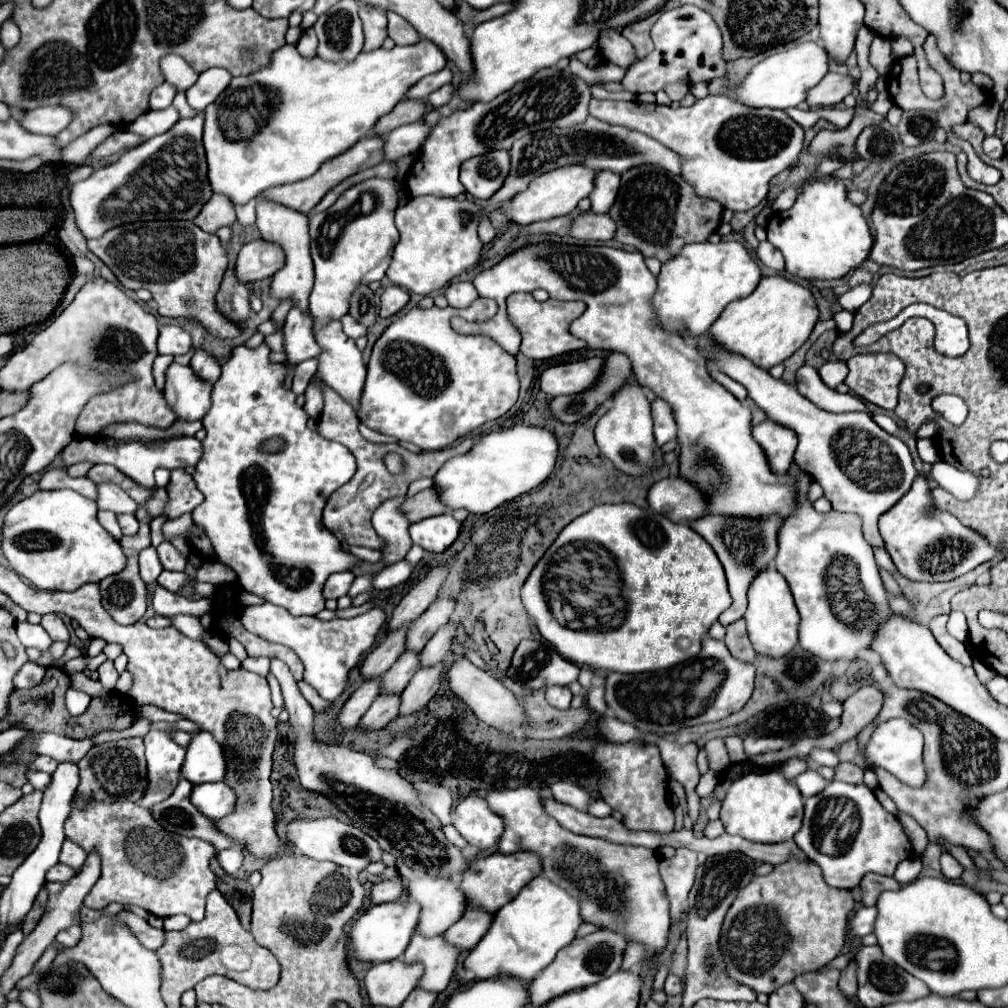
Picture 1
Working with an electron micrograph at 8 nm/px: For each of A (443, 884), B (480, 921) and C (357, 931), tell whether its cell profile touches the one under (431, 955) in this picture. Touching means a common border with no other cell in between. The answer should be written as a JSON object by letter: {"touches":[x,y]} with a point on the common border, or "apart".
{"A":{"touches":[427,935]},"B":{"touches":[451,943]},"C":{"touches":[408,944]}}

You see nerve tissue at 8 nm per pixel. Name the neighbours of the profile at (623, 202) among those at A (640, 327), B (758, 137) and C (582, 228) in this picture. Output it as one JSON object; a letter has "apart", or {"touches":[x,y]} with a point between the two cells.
{"A":{"touches":[635,250]},"B":{"touches":[701,195]},"C":{"touches":[613,222]}}

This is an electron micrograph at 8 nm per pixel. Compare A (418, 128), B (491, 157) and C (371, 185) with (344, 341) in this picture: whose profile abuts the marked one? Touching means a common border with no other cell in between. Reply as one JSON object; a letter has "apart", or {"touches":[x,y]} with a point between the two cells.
{"A":"apart","B":"apart","C":{"touches":[327,323]}}

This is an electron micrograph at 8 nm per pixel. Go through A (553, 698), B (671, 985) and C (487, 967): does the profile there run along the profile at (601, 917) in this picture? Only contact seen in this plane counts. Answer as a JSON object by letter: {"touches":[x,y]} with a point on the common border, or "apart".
{"A":"apart","B":"apart","C":{"touches":[568,893]}}

